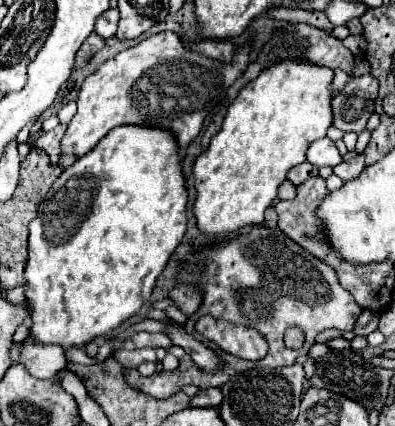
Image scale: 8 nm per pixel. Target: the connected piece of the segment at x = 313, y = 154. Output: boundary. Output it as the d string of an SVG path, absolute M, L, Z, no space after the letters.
M326 136L326 138L320 138L320 140L316 140L316 142L310 144L310 148L306 152L306 160L312 166L320 168L320 166L336 166L336 164L340 164L342 156L336 150L334 142Z

